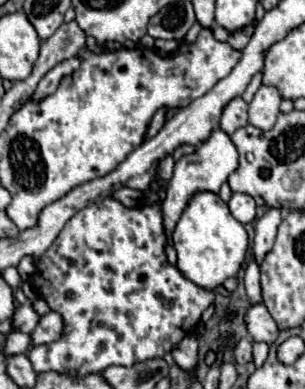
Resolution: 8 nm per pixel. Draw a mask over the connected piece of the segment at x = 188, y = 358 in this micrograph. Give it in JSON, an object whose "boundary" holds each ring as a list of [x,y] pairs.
{"boundary":[[[194,333],[186,335],[174,349],[172,349],[172,355],[174,355],[174,361],[176,365],[180,365],[182,369],[190,371],[196,367],[196,361],[198,361],[198,339]]]}

